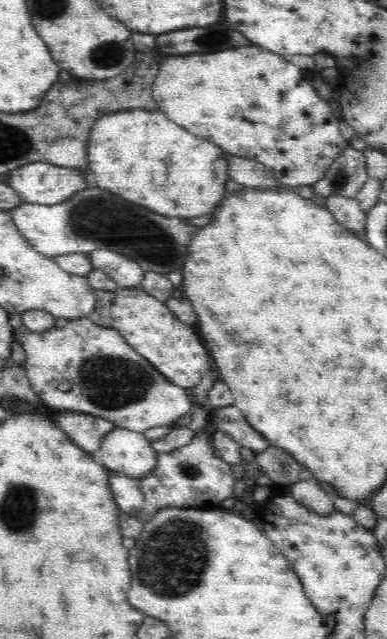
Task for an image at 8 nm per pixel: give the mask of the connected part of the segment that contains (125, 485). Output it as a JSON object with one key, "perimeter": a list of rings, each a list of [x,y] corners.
{"perimeter":[[[110,472],[109,485],[120,512],[136,516],[145,502],[140,478]]]}

